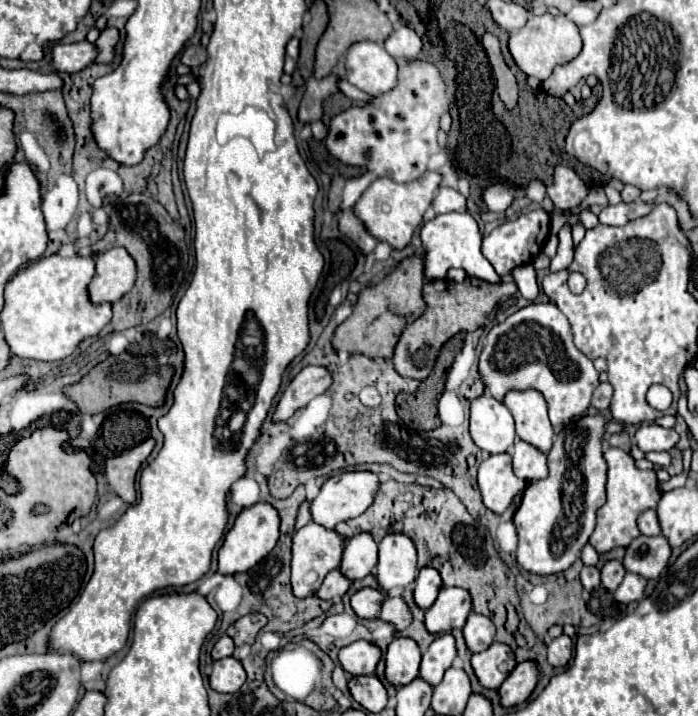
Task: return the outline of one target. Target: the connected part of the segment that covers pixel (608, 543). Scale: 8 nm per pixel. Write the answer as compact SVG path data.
M607 448L605 460L609 466L609 470L607 470L607 502L599 508L597 526L589 538L589 544L599 554L609 552L617 546L631 544L631 540L635 540L641 534L637 528L639 514L643 514L649 508L655 508L661 498L655 470L639 470L629 452L619 450L619 448Z

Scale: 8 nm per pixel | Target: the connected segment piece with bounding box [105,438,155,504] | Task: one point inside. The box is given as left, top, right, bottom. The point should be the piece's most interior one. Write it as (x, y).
(120, 471)

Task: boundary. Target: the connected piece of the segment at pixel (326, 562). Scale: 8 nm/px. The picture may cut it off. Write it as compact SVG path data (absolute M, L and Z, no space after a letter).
M309 522L299 528L293 536L293 562L291 562L291 586L297 598L305 598L319 590L323 578L333 568L339 568L339 560L343 556L343 538L337 530L327 530L321 524Z

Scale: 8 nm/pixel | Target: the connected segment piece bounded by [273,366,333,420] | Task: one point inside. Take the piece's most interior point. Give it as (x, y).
(313, 380)

